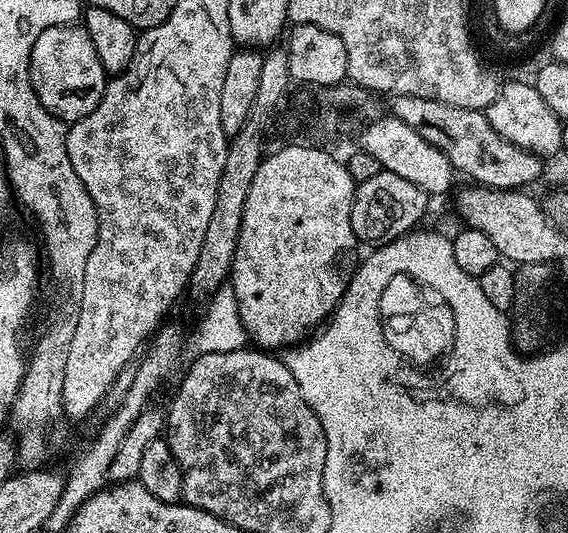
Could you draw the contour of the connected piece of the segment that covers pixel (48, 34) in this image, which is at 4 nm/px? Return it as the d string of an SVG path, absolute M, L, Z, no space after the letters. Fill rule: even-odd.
M79 23L55 24L42 30L38 42L34 42L32 47L30 70L32 85L42 106L65 122L86 118L86 114L102 102L102 94L110 79L102 62L98 62L98 50L94 50L90 34Z

